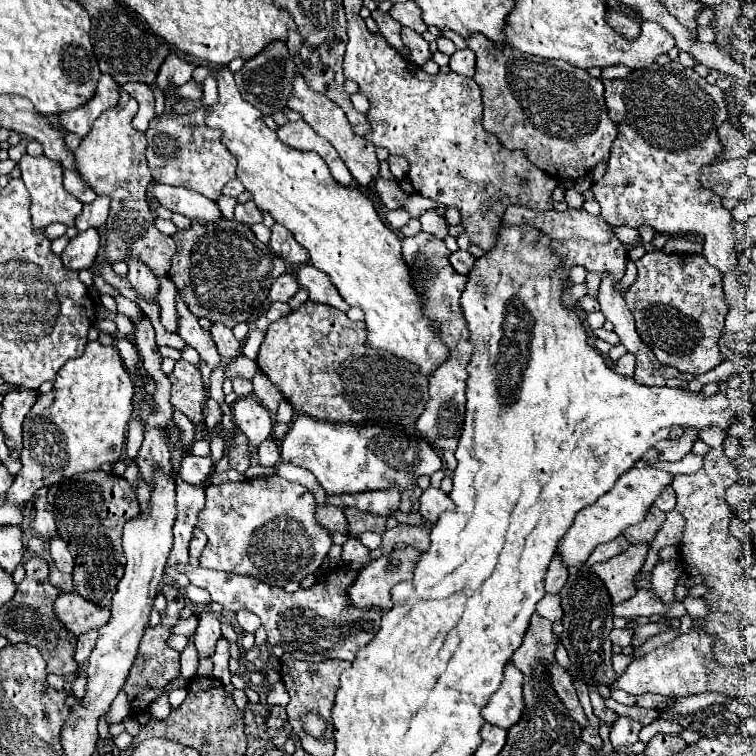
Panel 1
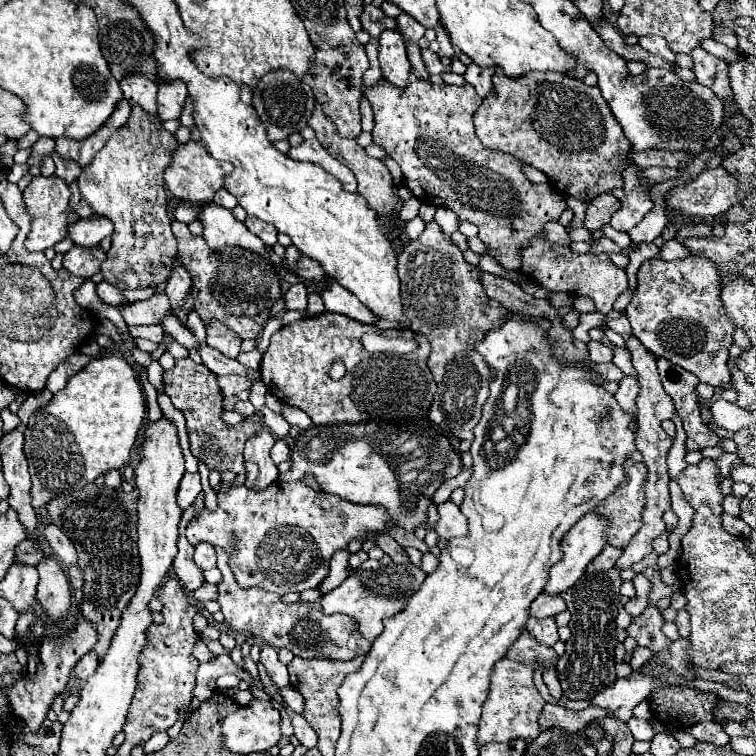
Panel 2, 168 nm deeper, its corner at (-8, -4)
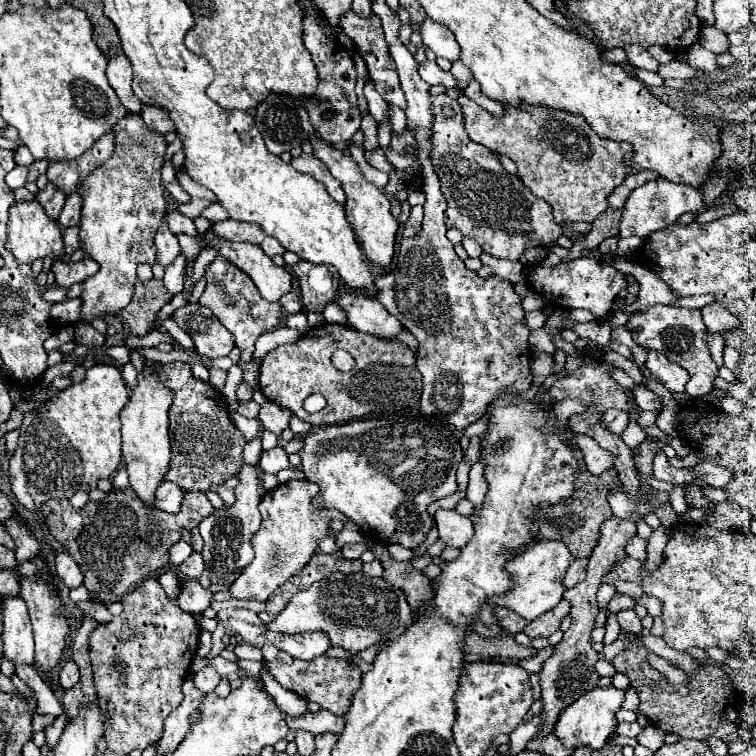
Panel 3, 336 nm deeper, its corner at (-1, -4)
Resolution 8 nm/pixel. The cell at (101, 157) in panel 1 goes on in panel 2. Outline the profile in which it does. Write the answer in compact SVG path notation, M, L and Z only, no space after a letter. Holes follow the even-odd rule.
M134 105L124 129L96 153L92 165L78 177L78 189L92 211L114 223L112 247L106 253L106 263L102 263L100 271L104 281L118 289L156 287L168 281L172 257L176 257L178 251L166 211L164 171L172 163L176 147L176 137L162 127L160 119L144 113L140 105Z

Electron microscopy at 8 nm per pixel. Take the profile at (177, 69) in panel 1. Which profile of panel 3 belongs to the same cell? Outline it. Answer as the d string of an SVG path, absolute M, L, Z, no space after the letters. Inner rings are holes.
M143 105L141 117L143 117L143 121L145 121L153 131L157 131L157 133L167 135L167 133L175 131L173 121L169 121L169 113L165 113L165 111L163 111L161 107L157 107L157 105Z

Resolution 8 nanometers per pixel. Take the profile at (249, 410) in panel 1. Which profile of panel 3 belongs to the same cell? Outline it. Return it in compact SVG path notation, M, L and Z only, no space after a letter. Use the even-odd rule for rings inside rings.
M241 463L241 469L237 473L239 485L235 487L235 495L237 501L233 503L233 507L227 511L231 517L221 517L215 515L211 517L213 533L207 533L207 517L199 523L199 533L205 541L203 545L203 559L205 559L205 571L201 575L201 585L209 591L225 591L229 589L229 585L233 583L233 579L253 561L253 547L249 543L249 539L253 537L253 533L259 529L261 525L261 515L259 515L259 499L261 499L261 479L259 479L259 465L249 465L249 463Z

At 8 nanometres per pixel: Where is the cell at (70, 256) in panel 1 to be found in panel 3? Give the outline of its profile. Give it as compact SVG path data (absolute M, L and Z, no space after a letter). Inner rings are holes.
M83 259L83 261L53 261L53 273L55 273L55 281L61 287L71 287L73 283L83 283L87 277L95 275L99 271L97 261L93 259Z

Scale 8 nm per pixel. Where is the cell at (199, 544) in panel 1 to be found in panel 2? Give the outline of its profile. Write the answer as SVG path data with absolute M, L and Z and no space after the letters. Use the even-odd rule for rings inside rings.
M200 543L200 545L196 545L194 561L196 561L196 565L198 565L202 571L216 567L216 553L214 553L214 547L208 545L208 543Z

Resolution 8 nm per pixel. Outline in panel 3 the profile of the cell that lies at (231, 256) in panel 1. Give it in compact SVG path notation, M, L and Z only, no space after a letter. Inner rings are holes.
M215 259L205 271L205 291L199 297L199 303L209 307L213 315L235 335L235 345L241 349L241 359L249 361L253 355L253 343L257 337L275 325L281 323L283 313L279 303L269 303L259 295L259 289L253 285L247 273L241 273L235 265L225 259Z

